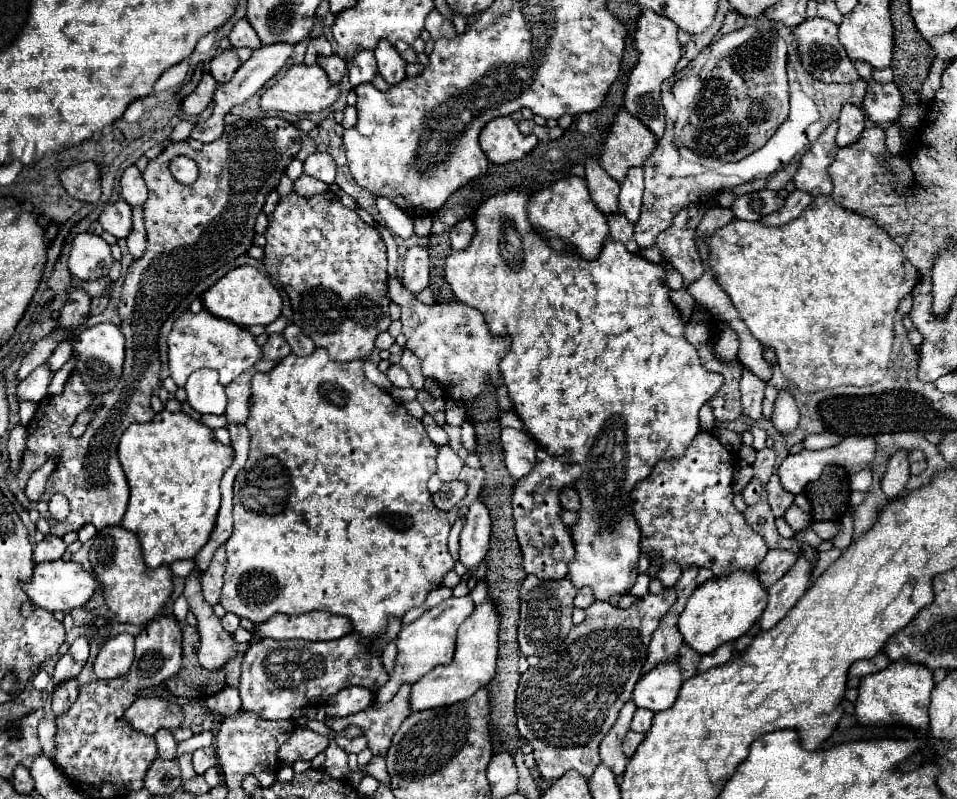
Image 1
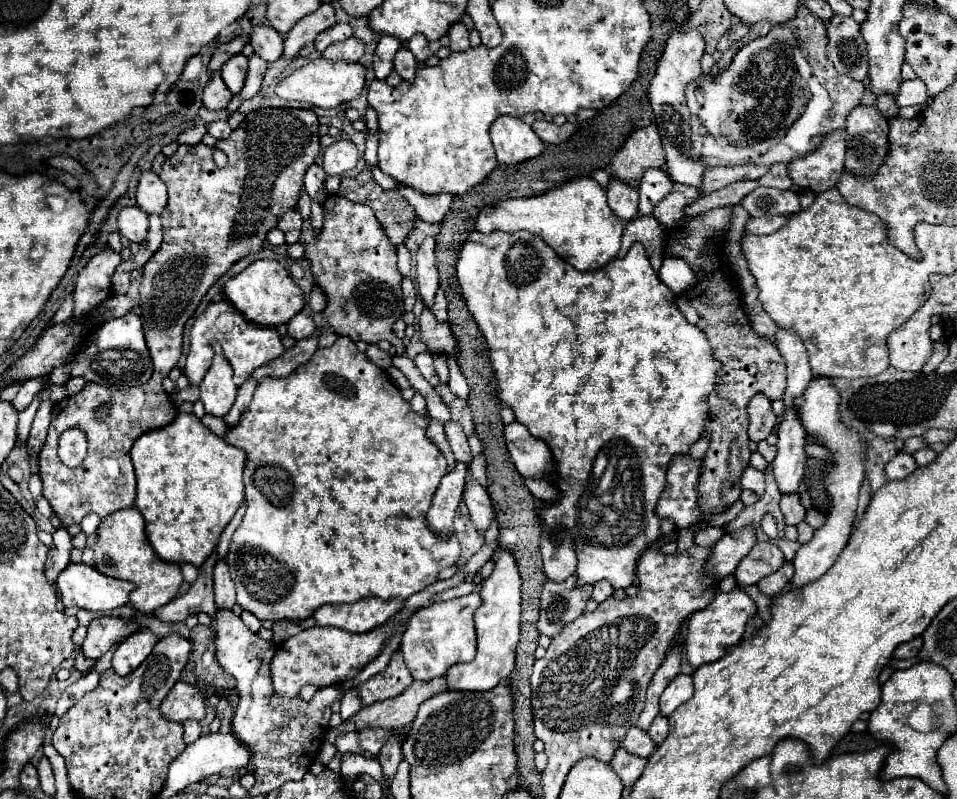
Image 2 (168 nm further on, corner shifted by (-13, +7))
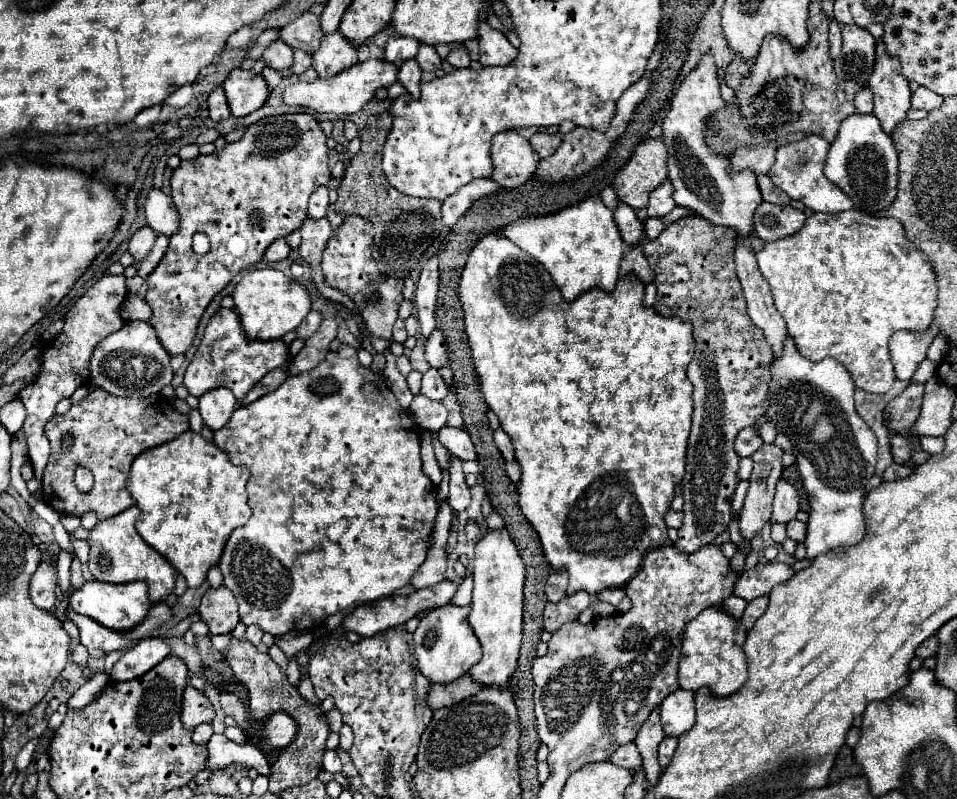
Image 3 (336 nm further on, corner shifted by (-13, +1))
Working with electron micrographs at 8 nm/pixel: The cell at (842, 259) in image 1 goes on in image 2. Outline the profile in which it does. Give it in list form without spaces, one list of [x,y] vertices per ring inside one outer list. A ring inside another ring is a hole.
[[[828,188],[826,192],[816,194],[814,204],[808,210],[802,210],[802,212],[794,214],[792,220],[788,220],[788,224],[782,226],[778,232],[768,234],[768,236],[754,236],[754,234],[742,236],[742,254],[748,262],[750,274],[756,278],[758,300],[762,302],[766,314],[776,322],[776,326],[780,326],[784,330],[792,330],[794,334],[800,336],[800,340],[804,342],[804,346],[808,350],[810,366],[812,366],[814,376],[866,378],[866,376],[876,376],[876,374],[884,372],[890,366],[890,360],[888,360],[888,336],[890,336],[890,332],[900,328],[906,320],[910,320],[910,316],[926,302],[926,298],[930,294],[930,284],[928,284],[930,274],[926,274],[926,268],[924,268],[922,260],[912,260],[910,256],[906,256],[898,248],[892,248],[886,240],[884,224],[880,222],[880,218],[866,212],[866,210],[860,210],[860,208],[854,208],[854,206],[846,204],[846,200],[840,196],[840,192],[836,188]]]

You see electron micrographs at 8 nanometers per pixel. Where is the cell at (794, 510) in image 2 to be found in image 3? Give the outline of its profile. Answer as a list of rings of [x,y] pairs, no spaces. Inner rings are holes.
[[[792,520],[788,526],[786,526],[786,534],[788,534],[788,538],[790,540],[794,540],[794,542],[804,542],[804,538],[806,538],[806,524],[804,522],[800,522],[800,520]]]

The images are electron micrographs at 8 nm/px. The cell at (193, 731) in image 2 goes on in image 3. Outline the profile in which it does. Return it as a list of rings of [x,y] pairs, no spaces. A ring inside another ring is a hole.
[[[202,724],[202,726],[194,728],[192,740],[194,740],[194,744],[206,744],[210,740],[210,736],[212,736],[212,726],[210,724]]]

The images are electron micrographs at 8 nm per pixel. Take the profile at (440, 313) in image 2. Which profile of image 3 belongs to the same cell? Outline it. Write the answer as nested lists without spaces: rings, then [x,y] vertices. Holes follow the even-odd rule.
[[[434,330],[432,336],[426,340],[426,360],[434,368],[446,366],[446,348],[444,348],[444,338],[440,330]]]

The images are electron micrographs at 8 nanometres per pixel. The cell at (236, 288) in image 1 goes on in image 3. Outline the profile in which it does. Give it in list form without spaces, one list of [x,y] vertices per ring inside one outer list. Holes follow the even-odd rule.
[[[264,268],[248,272],[234,290],[234,304],[240,316],[240,322],[250,338],[256,340],[278,340],[286,332],[296,330],[296,326],[306,318],[312,308],[308,290],[294,278],[286,276],[280,270]]]

